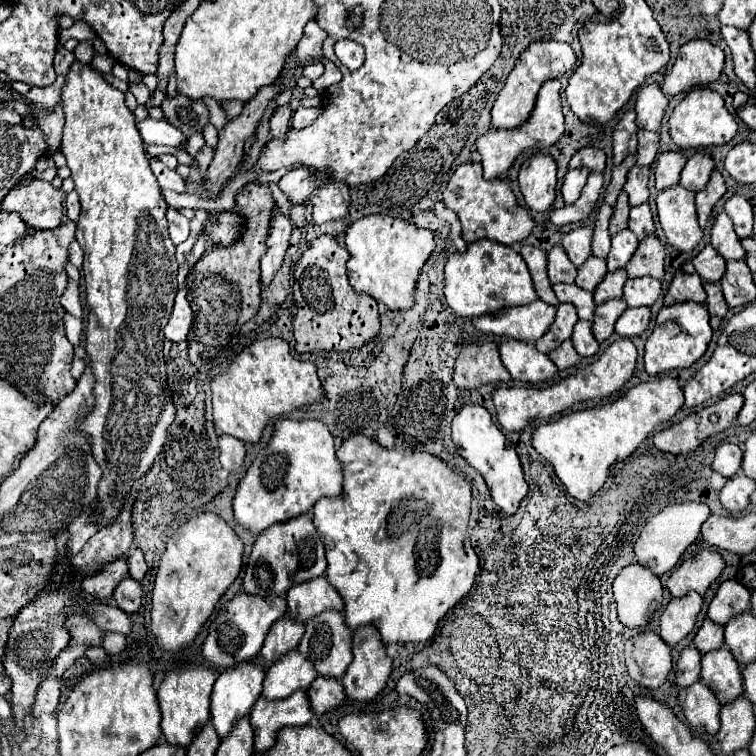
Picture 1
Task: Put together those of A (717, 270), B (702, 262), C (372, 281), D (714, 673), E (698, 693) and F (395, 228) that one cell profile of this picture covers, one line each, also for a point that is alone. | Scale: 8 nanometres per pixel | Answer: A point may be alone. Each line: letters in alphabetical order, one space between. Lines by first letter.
A B
C F
D
E

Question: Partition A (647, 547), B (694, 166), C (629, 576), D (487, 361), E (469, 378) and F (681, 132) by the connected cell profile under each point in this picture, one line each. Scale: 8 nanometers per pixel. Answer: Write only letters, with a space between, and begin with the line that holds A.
A
B
C
D E
F

